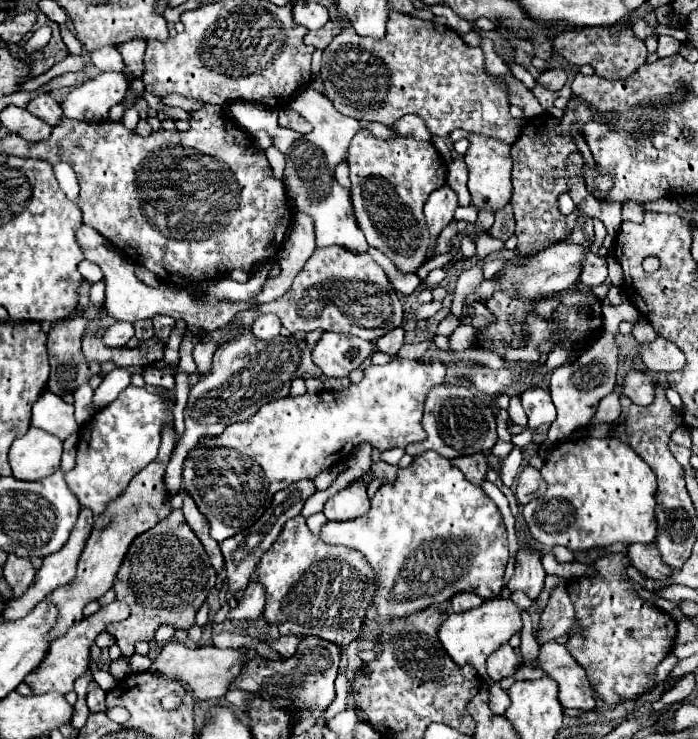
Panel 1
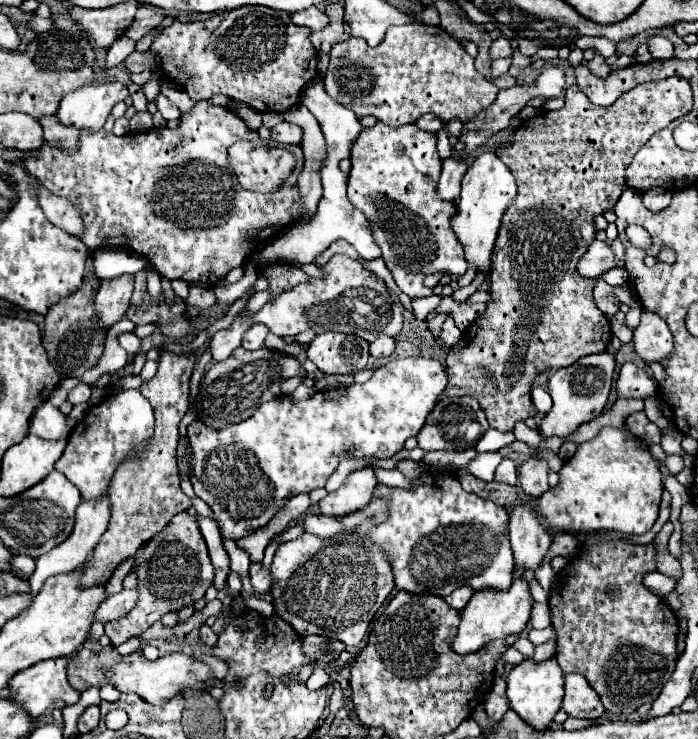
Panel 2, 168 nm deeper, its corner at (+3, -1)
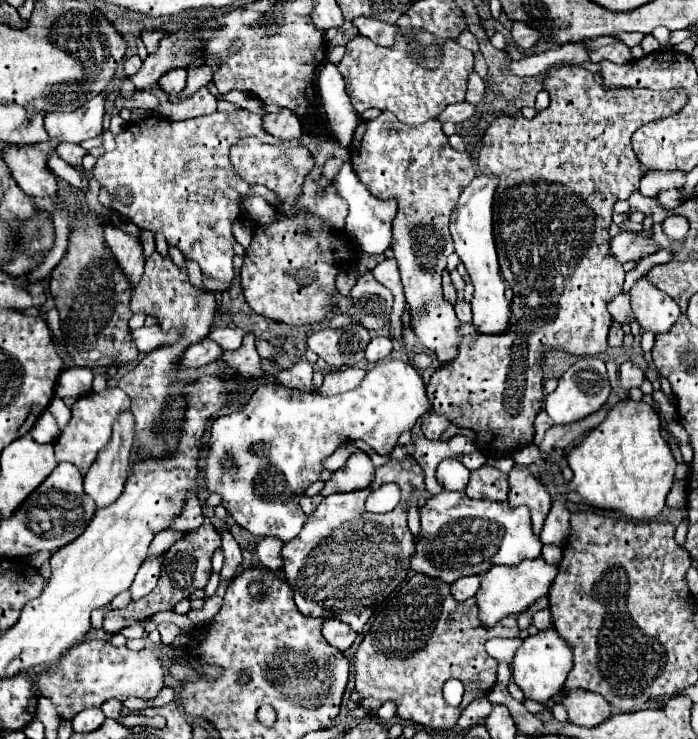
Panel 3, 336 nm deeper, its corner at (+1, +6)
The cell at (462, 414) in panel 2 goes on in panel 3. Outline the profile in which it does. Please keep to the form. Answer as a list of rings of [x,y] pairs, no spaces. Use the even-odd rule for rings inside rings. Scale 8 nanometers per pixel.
[[[428,412],[422,418],[422,432],[428,440],[440,440],[442,432],[448,426],[450,426],[450,422],[446,422],[446,418],[440,418],[440,414],[434,414],[434,412]]]

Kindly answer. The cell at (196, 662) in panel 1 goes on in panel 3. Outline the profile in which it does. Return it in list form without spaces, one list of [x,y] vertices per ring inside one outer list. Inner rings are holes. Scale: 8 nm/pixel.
[[[84,640],[66,650],[66,654],[62,654],[54,666],[40,672],[36,686],[40,694],[54,704],[60,718],[72,720],[78,712],[94,706],[100,708],[110,698],[154,698],[164,686],[164,674],[164,662],[146,648],[134,652],[126,646],[114,646],[106,640]]]

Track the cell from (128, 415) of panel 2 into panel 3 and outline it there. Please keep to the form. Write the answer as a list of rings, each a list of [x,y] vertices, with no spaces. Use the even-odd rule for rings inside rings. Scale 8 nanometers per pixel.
[[[106,388],[104,392],[94,392],[90,396],[82,396],[76,400],[76,404],[70,408],[72,410],[72,418],[66,424],[66,428],[60,432],[60,438],[54,442],[54,450],[56,450],[56,460],[68,460],[74,466],[78,466],[80,474],[84,476],[94,458],[98,456],[98,452],[108,444],[110,434],[112,434],[112,422],[116,420],[116,416],[130,408],[130,398],[124,390],[120,388]]]

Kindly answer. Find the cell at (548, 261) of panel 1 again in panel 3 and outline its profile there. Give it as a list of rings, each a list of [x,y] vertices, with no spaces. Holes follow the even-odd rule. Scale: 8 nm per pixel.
[[[620,232],[610,240],[610,250],[620,262],[628,262],[650,256],[658,252],[660,246],[648,236],[640,236],[636,232]]]

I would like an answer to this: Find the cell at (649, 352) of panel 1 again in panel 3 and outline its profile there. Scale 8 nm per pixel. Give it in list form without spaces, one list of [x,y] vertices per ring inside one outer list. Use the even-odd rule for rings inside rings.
[[[646,276],[638,278],[630,290],[630,302],[642,330],[660,334],[680,318],[678,304],[662,290],[658,290]]]

